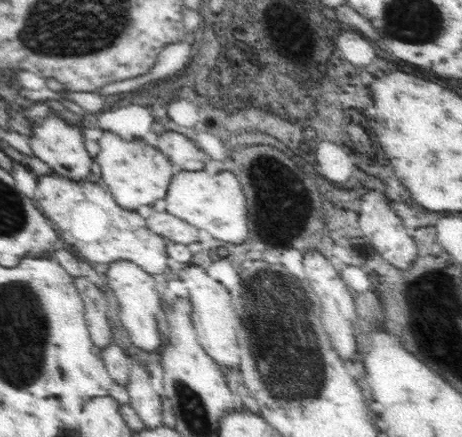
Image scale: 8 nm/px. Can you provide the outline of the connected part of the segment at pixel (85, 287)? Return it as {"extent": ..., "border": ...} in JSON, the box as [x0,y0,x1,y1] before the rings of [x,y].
{"extent":[73,275,113,349],"border":[[[84,275],[75,277],[73,280],[85,305],[83,316],[92,342],[98,348],[104,349],[113,342],[113,328],[108,324],[109,320],[106,317],[109,306],[106,305],[105,300],[102,298],[103,293],[98,285],[93,285]]]}

